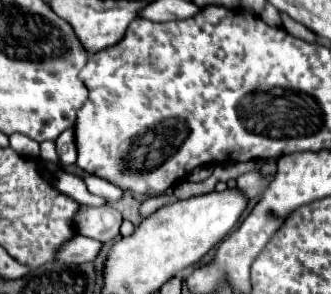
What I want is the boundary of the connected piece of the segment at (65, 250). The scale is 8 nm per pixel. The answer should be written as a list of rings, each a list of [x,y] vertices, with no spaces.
[[[75,237],[65,241],[57,251],[55,251],[55,261],[65,263],[65,265],[79,265],[85,261],[93,261],[101,249],[101,243],[95,243],[95,239],[87,237]]]

